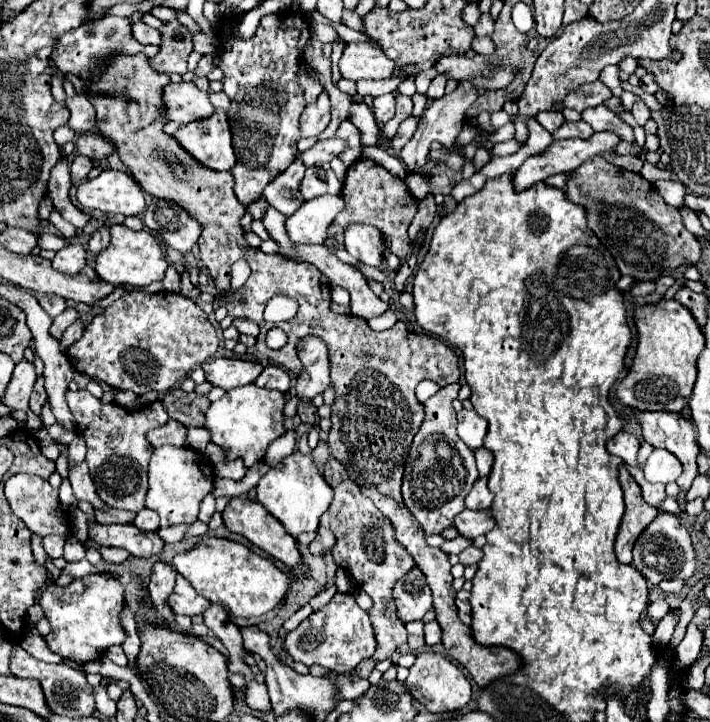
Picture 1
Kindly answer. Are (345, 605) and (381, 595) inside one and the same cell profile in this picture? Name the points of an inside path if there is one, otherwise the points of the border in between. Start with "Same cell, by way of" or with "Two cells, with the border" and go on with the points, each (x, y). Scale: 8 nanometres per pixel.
Two cells, with the border (359, 665), (365, 659), (370, 659), (375, 654), (376, 649), (375, 634), (368, 612)

